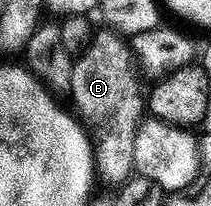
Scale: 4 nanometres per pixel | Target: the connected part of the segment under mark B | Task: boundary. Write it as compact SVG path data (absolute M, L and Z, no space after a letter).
M109 29L99 30L90 44L82 50L82 54L74 59L68 98L74 102L73 110L85 127L86 134L90 136L97 182L106 187L114 187L113 189L121 188L134 171L134 132L144 118L144 91L138 88L138 79L140 77L132 62L127 40Z

